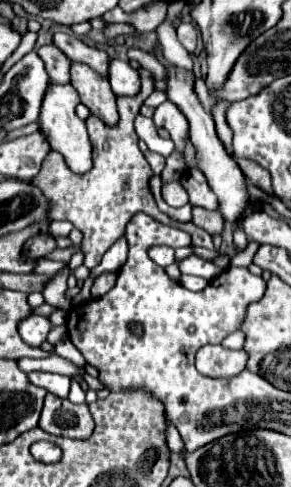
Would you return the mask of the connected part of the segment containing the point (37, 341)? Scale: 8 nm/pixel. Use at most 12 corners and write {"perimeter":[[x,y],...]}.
{"perimeter":[[29,315],[19,323],[19,335],[39,347],[51,329],[49,317]]}

